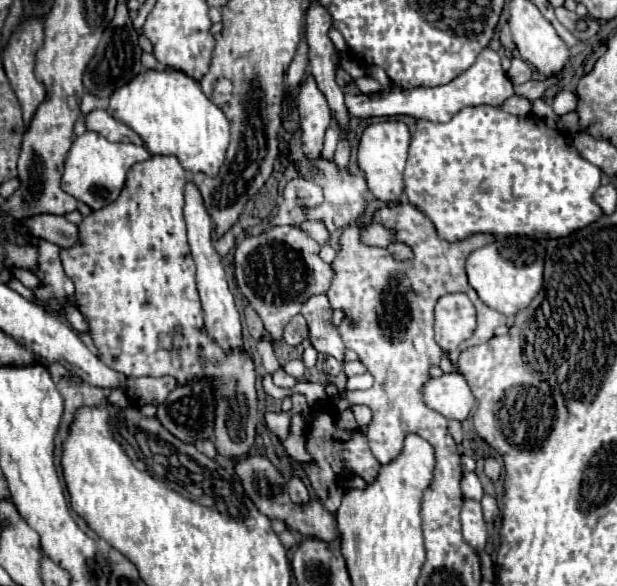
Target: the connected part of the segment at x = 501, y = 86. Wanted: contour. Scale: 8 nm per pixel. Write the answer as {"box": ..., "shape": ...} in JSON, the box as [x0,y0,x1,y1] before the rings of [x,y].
{"box":[344,48,512,122],"shape":[[[484,48],[476,62],[462,72],[458,78],[454,78],[452,82],[444,84],[444,86],[436,86],[436,88],[386,88],[382,94],[374,94],[374,96],[352,96],[348,94],[344,98],[344,104],[348,108],[348,114],[354,118],[374,118],[374,116],[412,116],[412,118],[426,118],[430,122],[448,122],[456,112],[460,112],[464,106],[480,106],[480,104],[488,104],[488,106],[500,106],[506,98],[510,98],[512,92],[512,82],[508,80],[508,76],[502,70],[502,58],[496,50],[492,48]]]}

